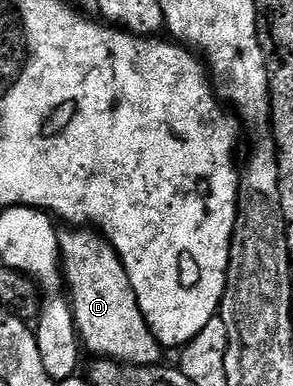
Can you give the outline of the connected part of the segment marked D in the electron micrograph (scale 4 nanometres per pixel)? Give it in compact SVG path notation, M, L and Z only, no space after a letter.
M69 228L69 231L60 235L61 265L63 278L67 283L68 293L71 295L73 307L73 323L77 326L77 333L84 349L89 350L101 360L123 362L131 366L155 366L162 361L163 347L157 341L143 312L139 308L139 300L131 286L131 280L125 266L121 263L120 256L115 248L96 229L93 228Z

